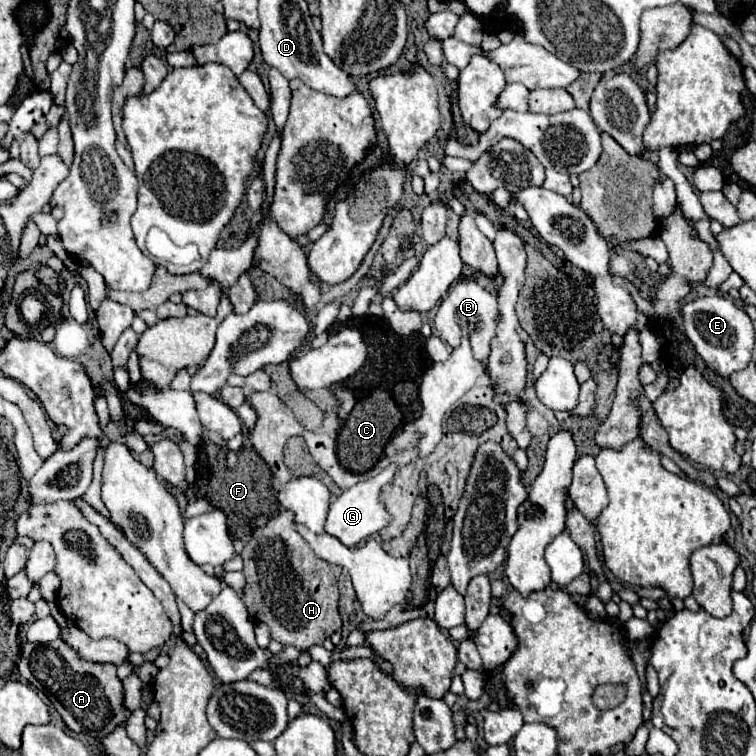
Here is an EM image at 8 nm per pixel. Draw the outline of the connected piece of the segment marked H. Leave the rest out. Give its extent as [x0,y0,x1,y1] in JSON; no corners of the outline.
[240,511,342,651]

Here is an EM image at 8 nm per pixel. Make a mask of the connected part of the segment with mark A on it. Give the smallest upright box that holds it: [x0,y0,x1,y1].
[18,639,130,739]

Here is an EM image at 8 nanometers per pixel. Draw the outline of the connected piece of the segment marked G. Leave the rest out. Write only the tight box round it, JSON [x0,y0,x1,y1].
[326,465,394,547]

